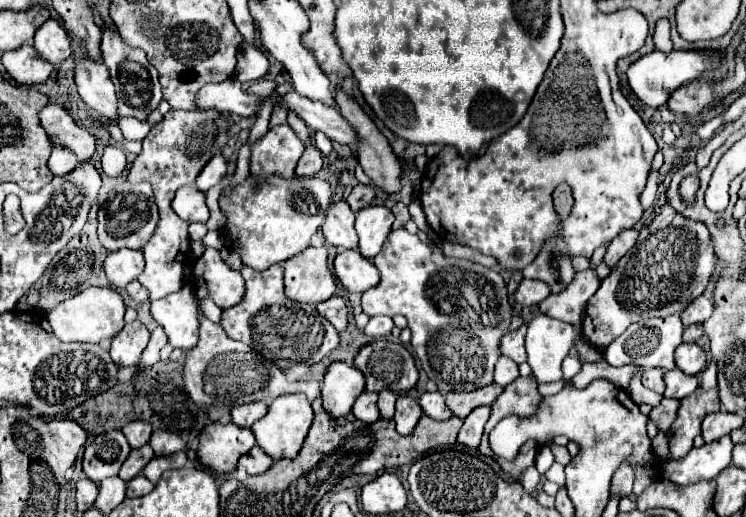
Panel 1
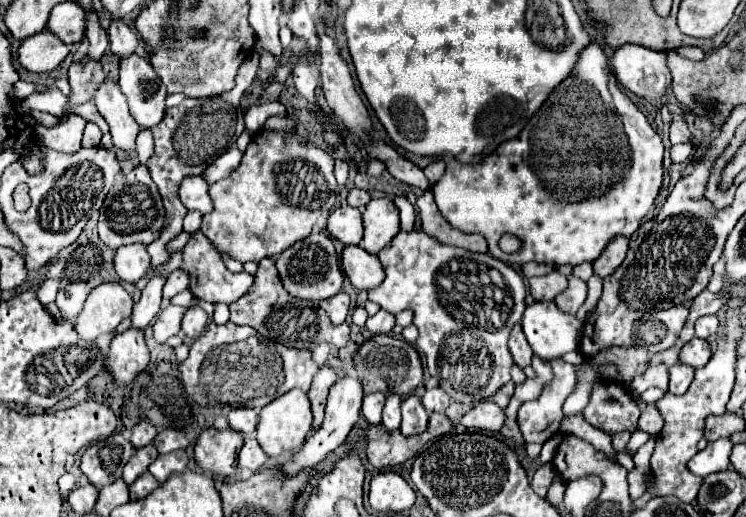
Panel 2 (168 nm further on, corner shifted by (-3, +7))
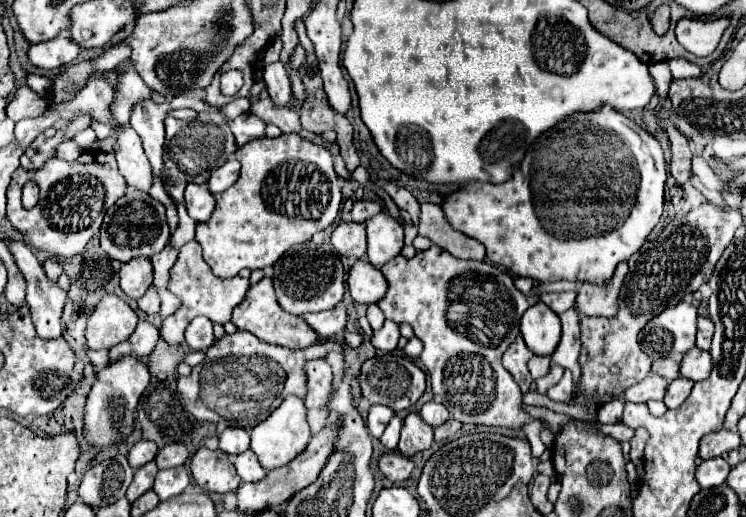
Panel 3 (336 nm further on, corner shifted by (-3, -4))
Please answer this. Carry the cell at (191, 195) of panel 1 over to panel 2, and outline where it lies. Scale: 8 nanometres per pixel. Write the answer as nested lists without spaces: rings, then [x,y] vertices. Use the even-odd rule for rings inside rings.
[[[190,176],[182,180],[180,200],[188,210],[198,210],[202,214],[212,212],[212,200],[208,194],[208,184],[202,176]]]

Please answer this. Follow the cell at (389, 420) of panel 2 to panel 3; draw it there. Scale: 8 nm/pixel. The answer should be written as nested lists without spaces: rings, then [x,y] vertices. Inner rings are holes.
[[[394,415],[392,421],[388,423],[384,435],[380,437],[380,443],[384,445],[386,451],[396,451],[396,447],[398,447],[398,439],[400,439],[400,429],[402,429],[402,419]]]

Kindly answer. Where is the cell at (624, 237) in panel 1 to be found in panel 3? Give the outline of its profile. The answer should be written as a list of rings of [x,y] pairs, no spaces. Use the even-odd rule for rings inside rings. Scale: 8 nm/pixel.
[[[620,263],[608,287],[592,287],[592,283],[582,283],[574,309],[586,317],[616,317],[620,287],[628,275],[628,263]]]

